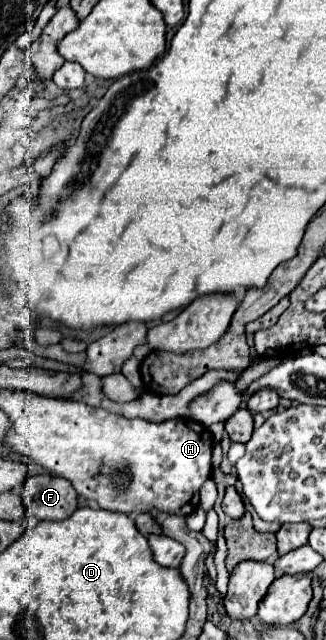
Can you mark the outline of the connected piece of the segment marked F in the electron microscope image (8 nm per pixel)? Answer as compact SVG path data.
M55 475L27 477L21 487L21 499L27 513L35 515L39 521L61 521L77 509L75 489L67 483L67 479Z

